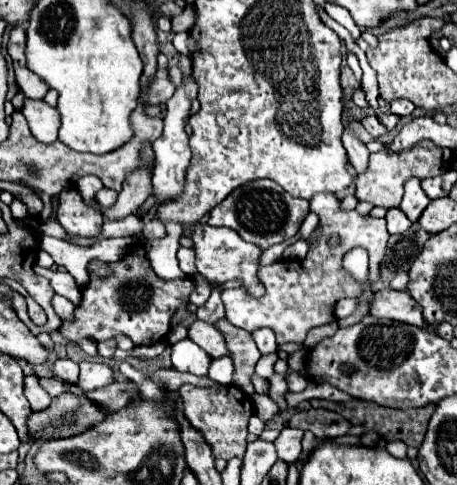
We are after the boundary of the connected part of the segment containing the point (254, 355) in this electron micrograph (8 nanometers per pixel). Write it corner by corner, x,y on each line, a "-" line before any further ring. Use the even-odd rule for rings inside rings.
218,320
216,328
222,330
226,344
230,348
230,356
234,360
236,366
236,374
234,374
234,382
240,390
244,390
248,396
254,394
254,388
250,384
250,376
254,374
254,366
260,360
260,352
252,340
252,334
232,326
228,320

